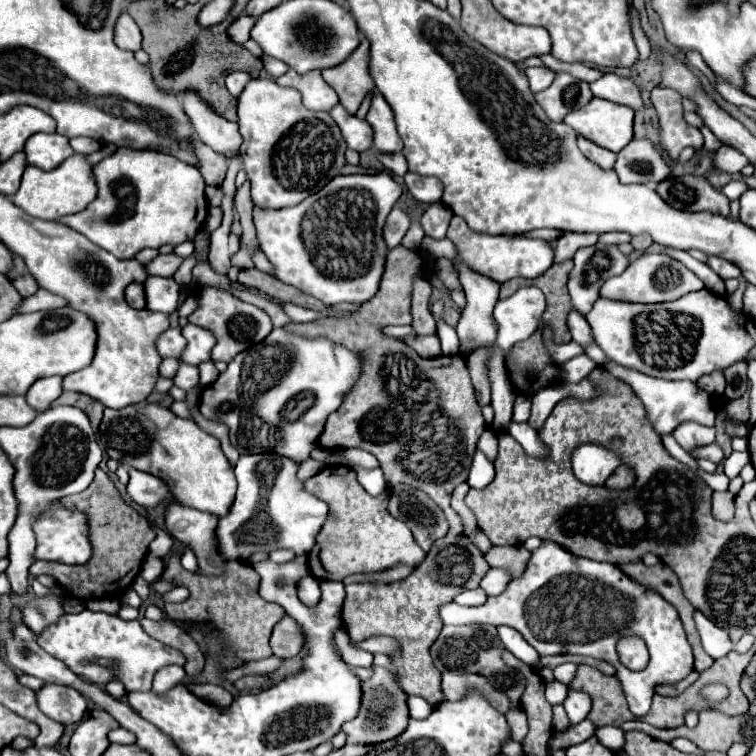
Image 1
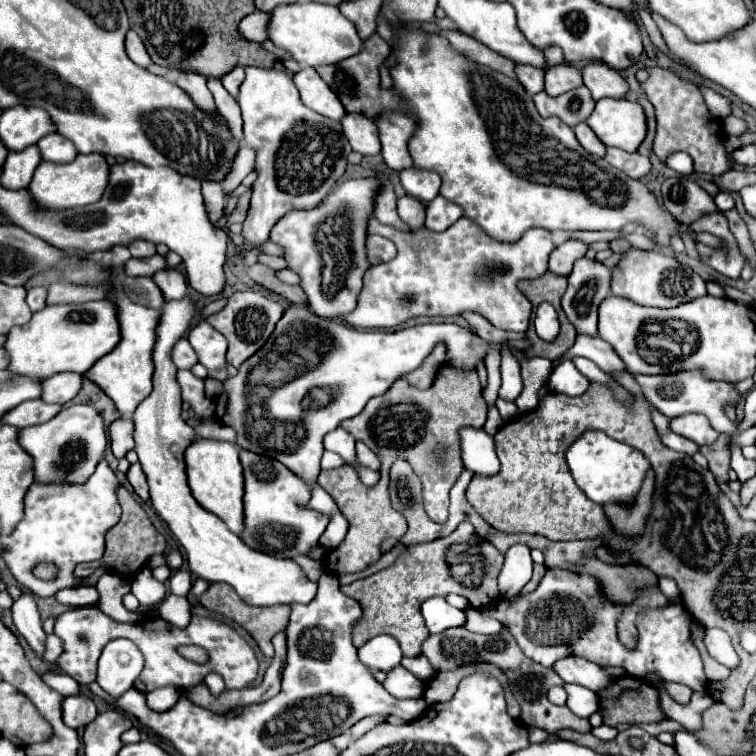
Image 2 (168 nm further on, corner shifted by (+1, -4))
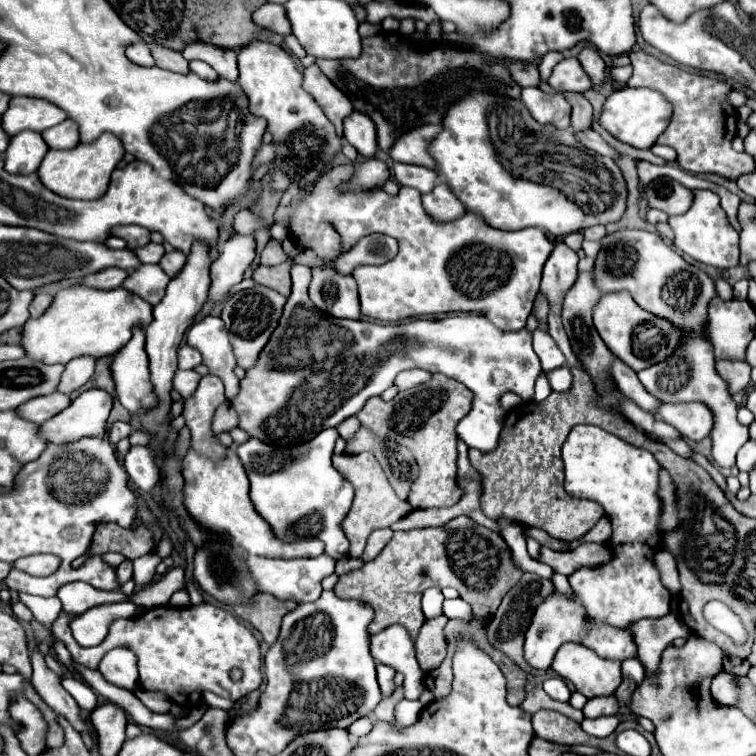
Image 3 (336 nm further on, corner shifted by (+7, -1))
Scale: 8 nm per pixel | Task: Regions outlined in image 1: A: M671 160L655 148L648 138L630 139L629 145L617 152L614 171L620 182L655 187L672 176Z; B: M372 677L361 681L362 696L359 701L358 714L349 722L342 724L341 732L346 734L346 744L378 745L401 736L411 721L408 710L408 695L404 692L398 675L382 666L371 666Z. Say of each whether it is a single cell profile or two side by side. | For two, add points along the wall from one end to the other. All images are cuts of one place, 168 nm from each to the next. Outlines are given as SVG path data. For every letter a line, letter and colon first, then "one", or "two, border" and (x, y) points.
A: one
B: one

